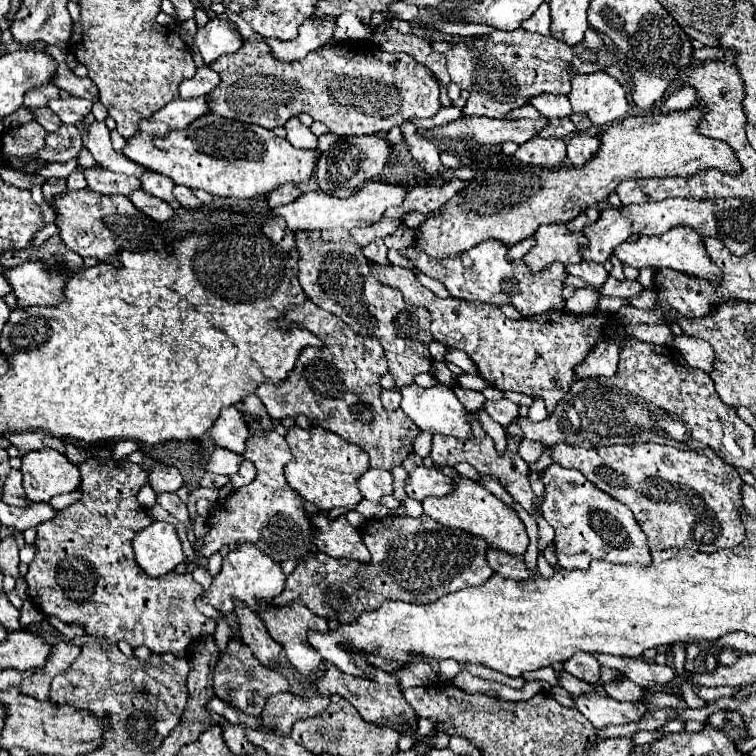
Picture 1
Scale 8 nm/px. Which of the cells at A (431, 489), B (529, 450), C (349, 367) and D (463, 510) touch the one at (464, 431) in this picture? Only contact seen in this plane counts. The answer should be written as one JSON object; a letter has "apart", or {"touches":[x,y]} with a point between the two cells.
{"A":"apart","B":"apart","C":{"touches":[410,418]},"D":"apart"}

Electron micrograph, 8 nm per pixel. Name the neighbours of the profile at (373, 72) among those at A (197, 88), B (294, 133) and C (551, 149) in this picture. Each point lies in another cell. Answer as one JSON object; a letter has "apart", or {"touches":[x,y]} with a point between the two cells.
{"A":{"touches":[219,78]},"B":{"touches":[289,118]},"C":"apart"}

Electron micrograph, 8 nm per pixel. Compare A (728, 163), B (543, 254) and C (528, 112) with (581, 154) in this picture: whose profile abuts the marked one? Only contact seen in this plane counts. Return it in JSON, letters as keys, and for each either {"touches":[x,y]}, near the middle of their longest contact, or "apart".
{"A":{"touches":[587,160]},"B":"apart","C":"apart"}

